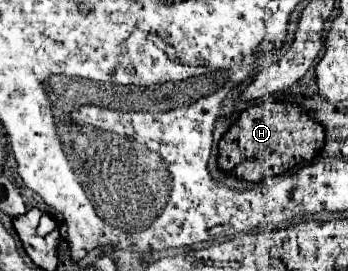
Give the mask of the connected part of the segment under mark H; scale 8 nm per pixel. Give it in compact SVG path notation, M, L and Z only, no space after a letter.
M257 103L245 109L219 141L219 167L245 181L263 181L299 163L311 161L325 145L325 129L297 103Z

